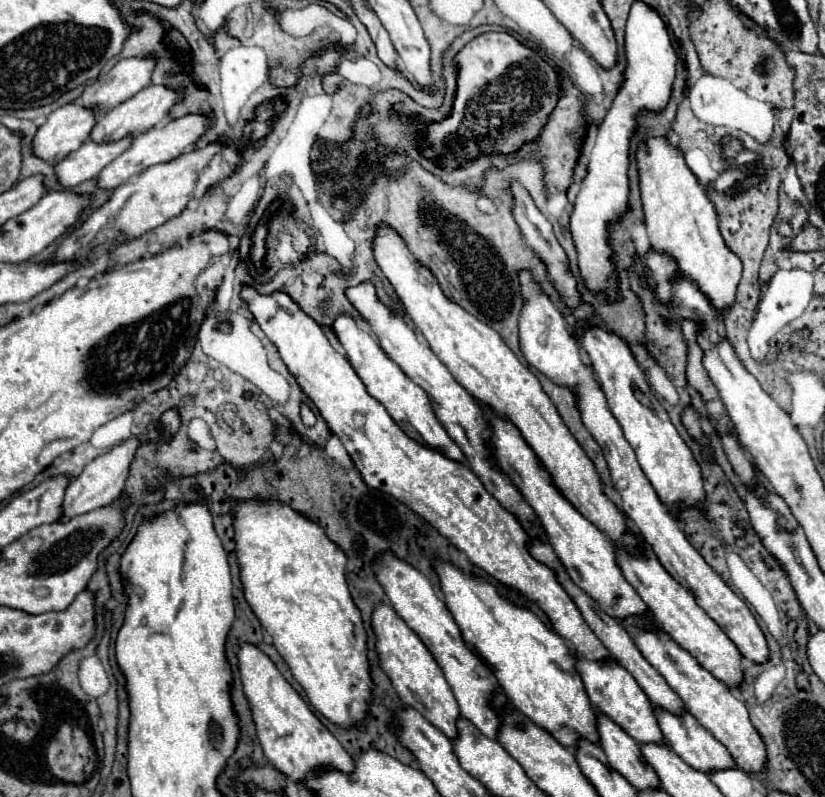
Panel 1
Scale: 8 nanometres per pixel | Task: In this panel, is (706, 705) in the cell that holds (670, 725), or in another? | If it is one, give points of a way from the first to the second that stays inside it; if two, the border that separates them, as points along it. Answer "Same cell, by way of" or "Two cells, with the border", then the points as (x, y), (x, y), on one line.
Two cells, with the border (687, 711), (697, 719), (701, 726), (705, 727), (705, 730), (708, 730), (713, 735), (713, 738), (719, 740), (727, 748), (729, 754), (731, 754)

